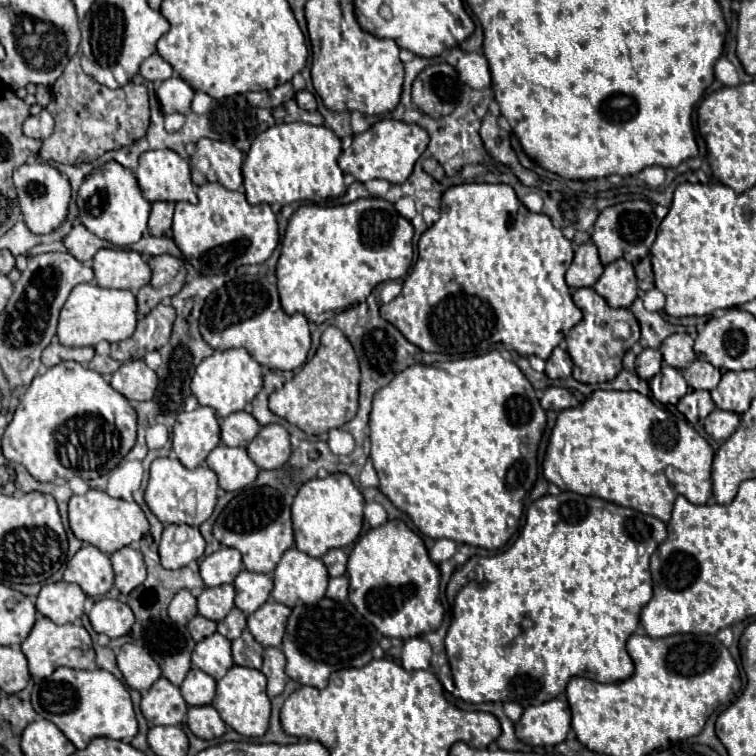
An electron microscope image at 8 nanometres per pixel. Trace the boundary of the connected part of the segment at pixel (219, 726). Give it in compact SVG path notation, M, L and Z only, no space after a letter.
M193 706L187 710L189 730L203 740L213 740L225 734L225 722L213 706Z

